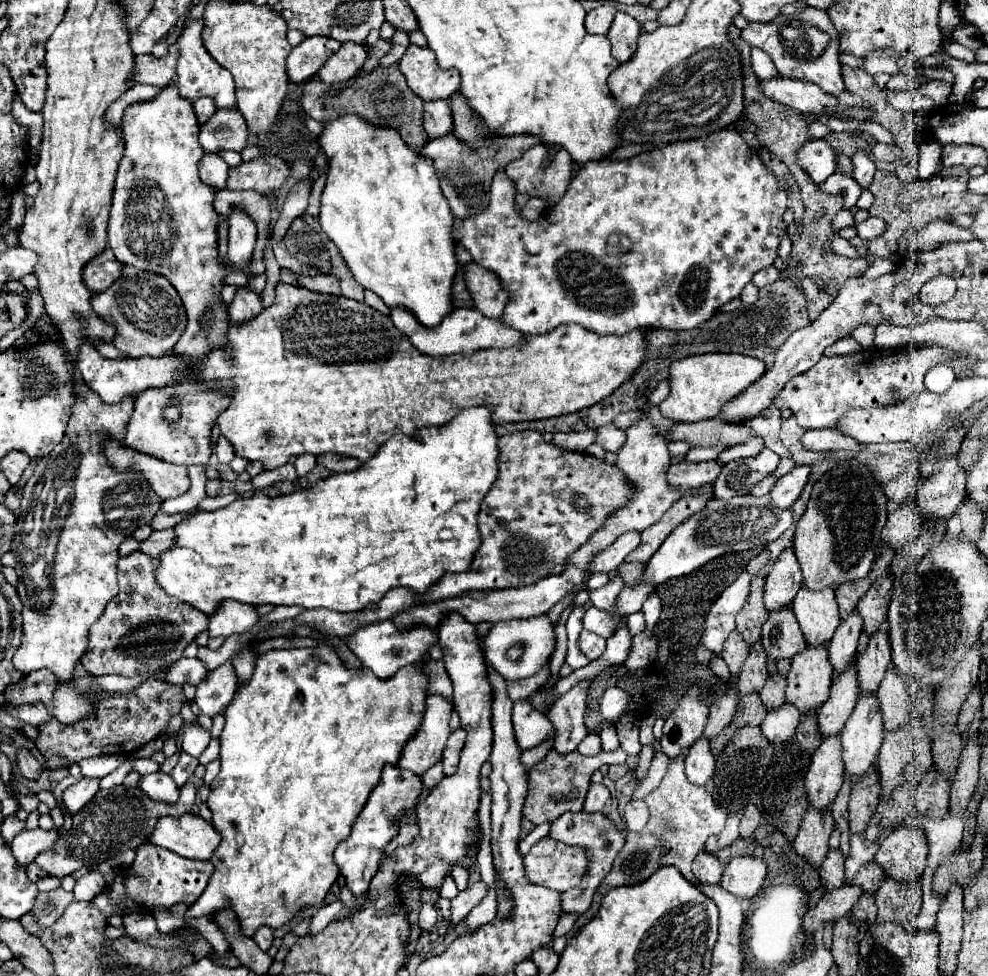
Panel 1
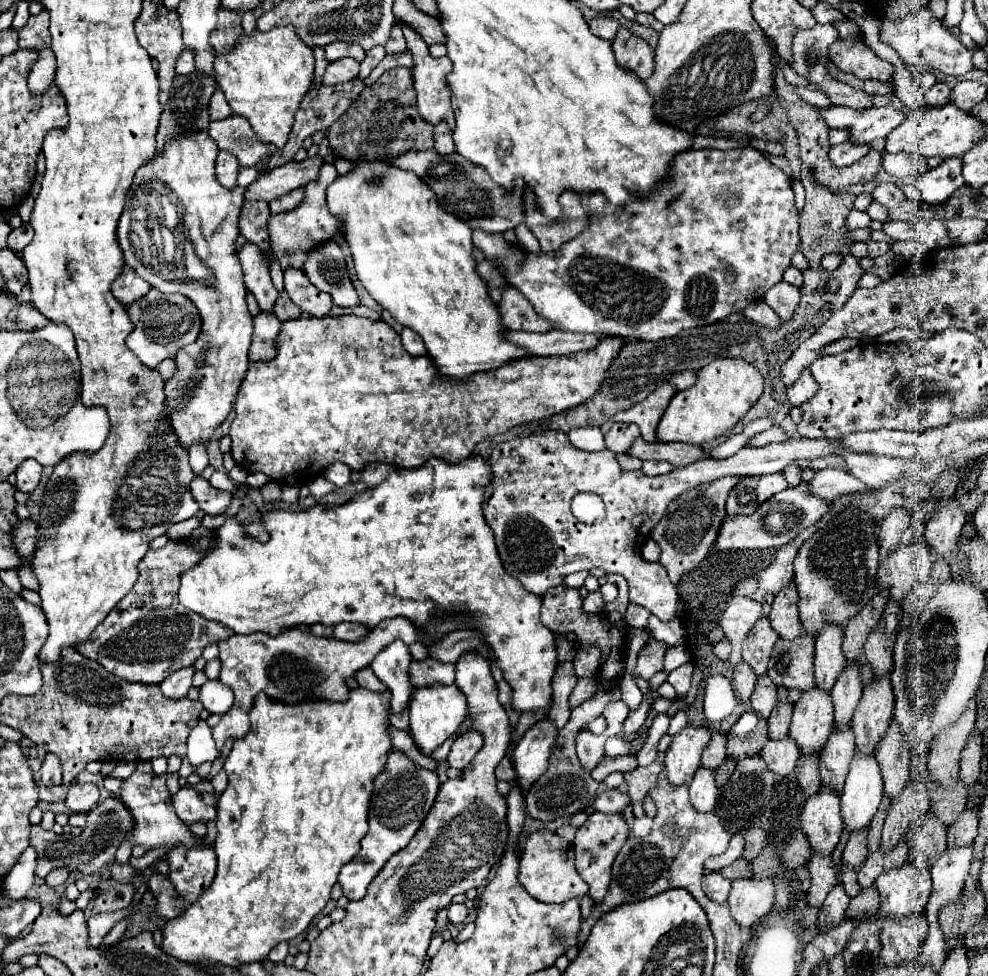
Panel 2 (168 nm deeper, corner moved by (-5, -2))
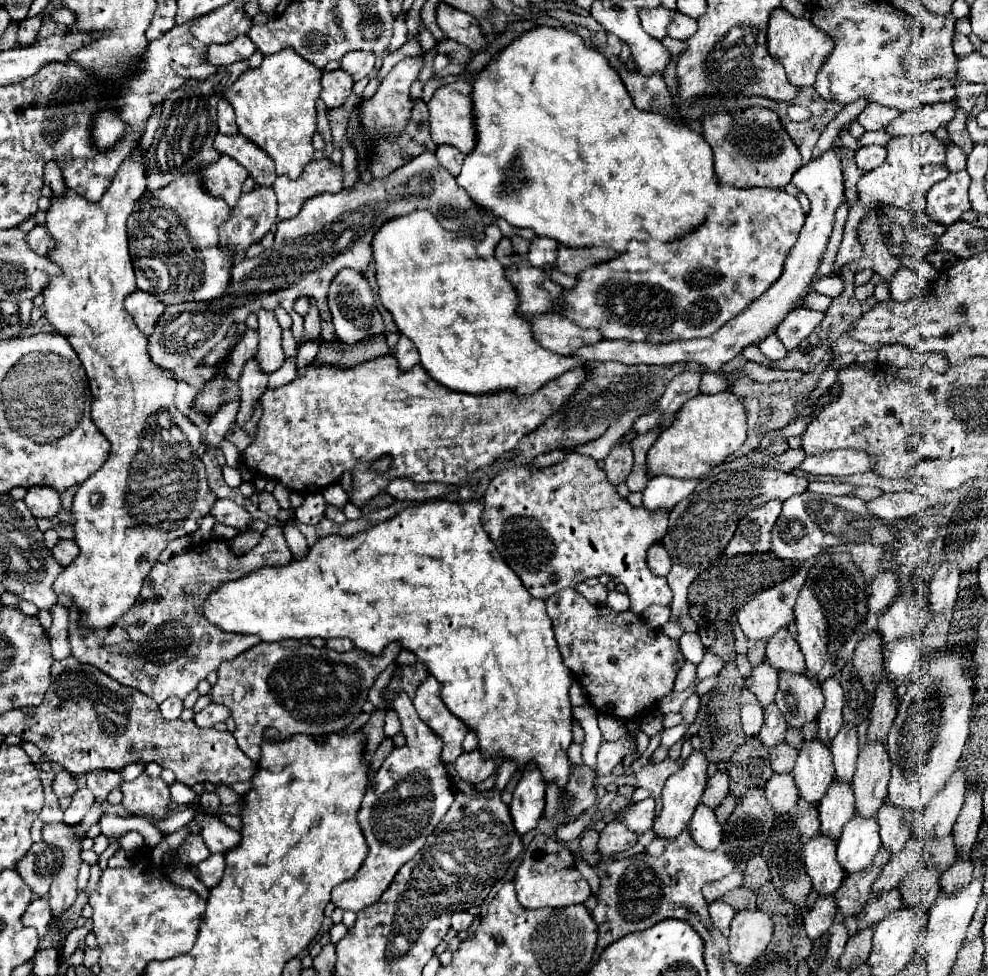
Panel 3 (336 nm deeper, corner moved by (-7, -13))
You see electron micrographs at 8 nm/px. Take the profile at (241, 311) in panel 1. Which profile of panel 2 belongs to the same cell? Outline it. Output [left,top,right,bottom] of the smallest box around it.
[248,312,280,362]

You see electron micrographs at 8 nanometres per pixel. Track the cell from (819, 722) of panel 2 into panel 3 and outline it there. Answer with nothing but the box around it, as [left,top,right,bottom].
[792,737,834,805]

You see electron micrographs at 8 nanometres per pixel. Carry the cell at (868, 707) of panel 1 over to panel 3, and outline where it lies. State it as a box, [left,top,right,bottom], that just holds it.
[838,813,880,873]

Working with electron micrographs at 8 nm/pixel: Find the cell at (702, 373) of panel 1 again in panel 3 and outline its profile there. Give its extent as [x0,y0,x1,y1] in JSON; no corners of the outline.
[648,391,746,479]

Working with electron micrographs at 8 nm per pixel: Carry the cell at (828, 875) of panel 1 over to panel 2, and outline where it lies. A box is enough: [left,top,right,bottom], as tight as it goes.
[818,884,850,932]

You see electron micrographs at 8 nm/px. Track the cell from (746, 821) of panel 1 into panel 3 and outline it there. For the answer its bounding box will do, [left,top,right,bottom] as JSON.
[743,855,770,891]

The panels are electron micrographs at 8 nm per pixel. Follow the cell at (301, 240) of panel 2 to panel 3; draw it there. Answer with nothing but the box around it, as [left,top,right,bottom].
[148,153,536,387]

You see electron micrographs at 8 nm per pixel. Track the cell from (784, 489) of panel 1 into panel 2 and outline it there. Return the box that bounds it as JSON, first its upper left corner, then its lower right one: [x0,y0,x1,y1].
[810,470,876,500]

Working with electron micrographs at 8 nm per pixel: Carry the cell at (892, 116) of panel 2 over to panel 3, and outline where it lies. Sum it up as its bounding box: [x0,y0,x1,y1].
[886,103,956,137]

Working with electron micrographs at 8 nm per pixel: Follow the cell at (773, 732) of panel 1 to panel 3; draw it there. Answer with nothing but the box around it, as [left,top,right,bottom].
[764,773,798,815]

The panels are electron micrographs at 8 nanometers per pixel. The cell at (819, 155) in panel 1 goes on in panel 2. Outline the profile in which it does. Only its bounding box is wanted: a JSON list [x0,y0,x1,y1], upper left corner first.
[830,142,870,166]

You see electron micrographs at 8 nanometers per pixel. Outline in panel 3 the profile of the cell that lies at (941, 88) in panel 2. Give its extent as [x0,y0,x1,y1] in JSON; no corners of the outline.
[946,109,972,155]

